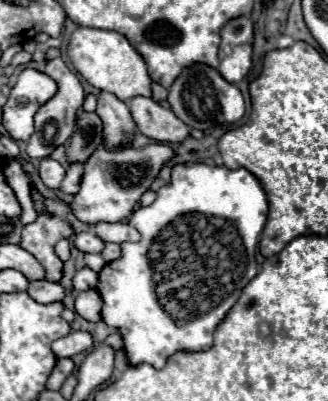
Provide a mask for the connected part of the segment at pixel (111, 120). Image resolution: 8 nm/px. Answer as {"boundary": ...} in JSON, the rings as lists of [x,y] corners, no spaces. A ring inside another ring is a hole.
{"boundary":[[[110,92],[98,94],[96,114],[102,118],[102,144],[108,150],[122,150],[132,146],[136,126],[128,106]]]}

